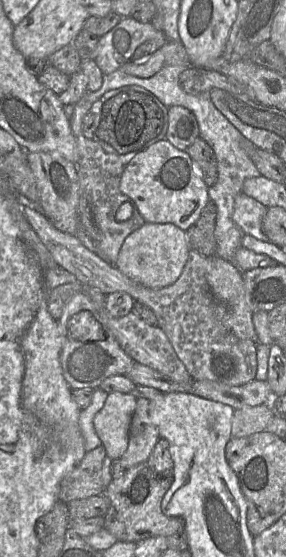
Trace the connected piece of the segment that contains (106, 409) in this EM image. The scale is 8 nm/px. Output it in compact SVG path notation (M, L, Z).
M110 392L103 407L93 418L96 434L106 455L112 460L120 458L127 450L136 403L137 398L131 393Z

